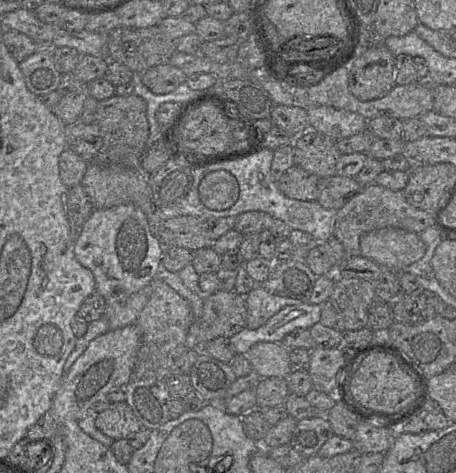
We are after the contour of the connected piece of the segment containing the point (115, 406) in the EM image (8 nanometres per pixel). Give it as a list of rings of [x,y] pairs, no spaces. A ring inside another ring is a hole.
[[[124,402],[111,403],[95,417],[95,427],[113,440],[128,439],[142,429],[132,409]]]

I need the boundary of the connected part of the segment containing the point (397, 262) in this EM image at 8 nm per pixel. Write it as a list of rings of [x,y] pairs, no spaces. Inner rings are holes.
[[[388,227],[361,235],[360,250],[384,270],[400,272],[425,255],[425,244],[420,233]]]

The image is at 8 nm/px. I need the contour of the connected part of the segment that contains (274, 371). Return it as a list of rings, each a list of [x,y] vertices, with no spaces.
[[[258,342],[246,352],[252,371],[262,379],[269,377],[288,378],[291,371],[289,350],[276,342]]]

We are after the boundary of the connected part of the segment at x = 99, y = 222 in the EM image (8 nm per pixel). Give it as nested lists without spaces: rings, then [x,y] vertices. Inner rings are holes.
[[[132,204],[94,209],[77,235],[74,254],[95,279],[95,293],[108,298],[115,293],[134,293],[150,283],[162,267],[164,246],[150,230],[144,213]]]

